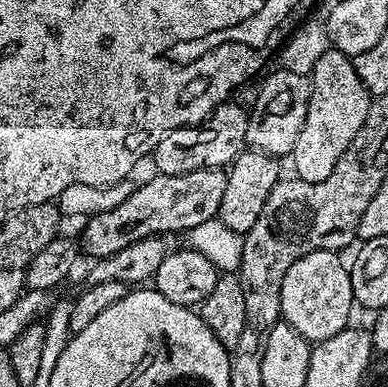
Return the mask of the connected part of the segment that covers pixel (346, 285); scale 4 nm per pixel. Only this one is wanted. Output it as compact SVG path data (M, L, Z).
M311 251L303 255L303 259L295 259L295 263L287 267L287 275L283 275L281 316L311 343L339 335L339 331L350 324L349 316L355 310L349 265L341 262L341 257L340 252Z

